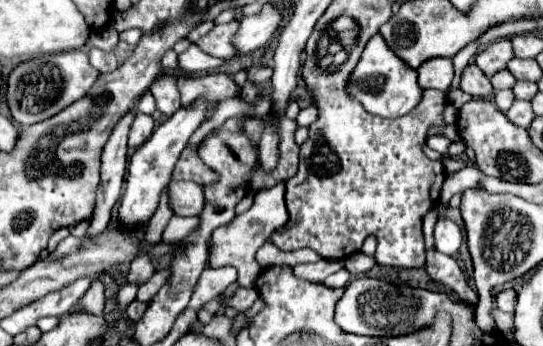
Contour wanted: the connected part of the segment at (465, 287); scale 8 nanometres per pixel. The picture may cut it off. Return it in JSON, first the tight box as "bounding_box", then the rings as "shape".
{"bounding_box":[426,249,478,306],"shape":[[[428,249],[426,259],[426,273],[434,281],[444,283],[463,302],[473,306],[477,304],[478,294],[468,285],[462,269],[458,267],[458,263],[450,255],[442,255],[436,249]]]}

